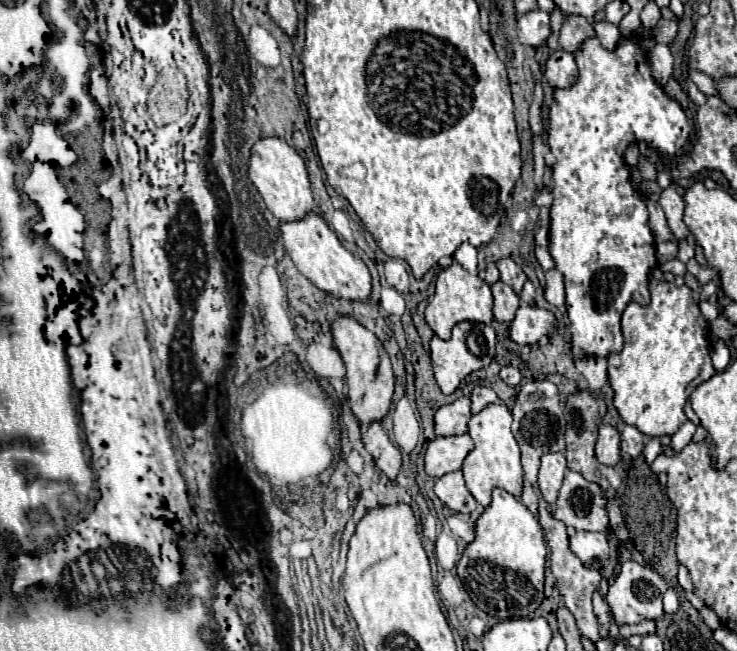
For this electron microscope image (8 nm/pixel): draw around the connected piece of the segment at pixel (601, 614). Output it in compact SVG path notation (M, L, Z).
M596 592L594 594L594 600L592 600L592 604L594 604L594 614L596 614L596 618L598 618L598 622L600 622L600 626L602 626L602 634L608 634L608 628L610 628L610 618L608 618L608 606L604 604L604 600L602 600L602 596Z

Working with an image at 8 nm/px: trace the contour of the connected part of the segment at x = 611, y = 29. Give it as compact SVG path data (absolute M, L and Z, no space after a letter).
M592 22L592 28L596 30L596 36L600 38L600 44L608 50L612 50L616 46L616 42L620 40L620 28L616 24L610 24L610 22Z

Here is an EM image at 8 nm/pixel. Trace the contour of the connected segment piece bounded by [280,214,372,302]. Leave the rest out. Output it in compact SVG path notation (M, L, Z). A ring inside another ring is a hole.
M310 214L298 222L280 224L282 240L286 246L286 252L290 254L296 268L322 292L328 292L330 296L354 300L354 302L370 302L372 294L372 278L366 268L366 264L352 256L338 236L330 230L330 226L324 222L320 214Z

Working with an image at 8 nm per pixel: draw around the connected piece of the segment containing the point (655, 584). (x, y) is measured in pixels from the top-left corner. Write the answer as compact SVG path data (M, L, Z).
M634 560L622 562L618 578L610 584L608 604L612 608L616 624L638 624L642 620L656 620L662 616L662 594L666 592L664 578L654 572L646 564L638 564Z

